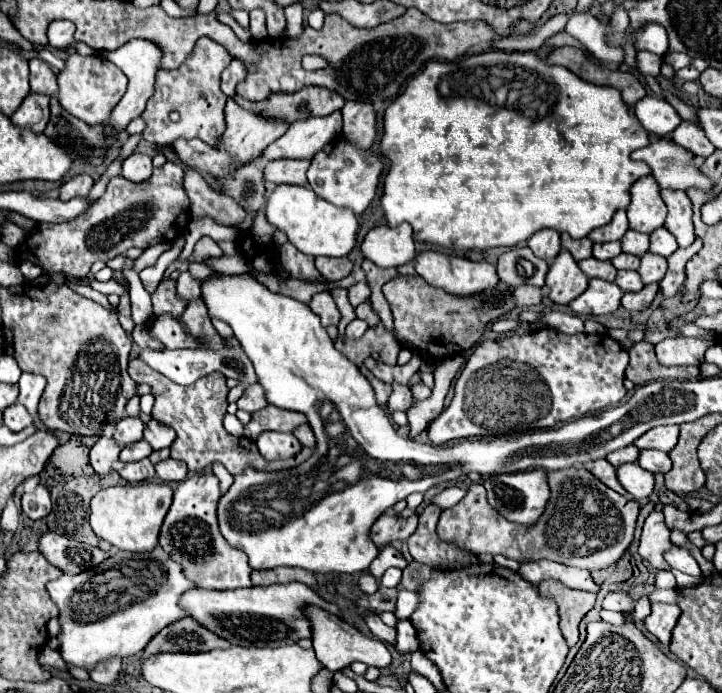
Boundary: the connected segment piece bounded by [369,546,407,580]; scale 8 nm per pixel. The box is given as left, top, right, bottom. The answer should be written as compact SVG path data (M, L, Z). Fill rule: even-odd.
M385 546L385 548L381 548L379 556L371 562L371 566L369 566L369 574L375 576L375 578L379 580L379 578L383 576L383 572L385 572L387 568L391 568L391 566L405 568L407 562L405 562L405 558L401 556L399 550L395 550L393 546Z

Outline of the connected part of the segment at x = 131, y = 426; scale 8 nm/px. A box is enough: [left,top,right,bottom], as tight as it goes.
[115,416,145,446]

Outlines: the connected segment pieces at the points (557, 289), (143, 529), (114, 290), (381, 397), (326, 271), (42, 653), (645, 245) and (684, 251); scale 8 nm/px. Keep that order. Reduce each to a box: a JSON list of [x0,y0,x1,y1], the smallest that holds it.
[[545,250,589,304],[89,482,173,552],[91,280,129,296],[369,378,387,406],[315,256,353,282],[39,646,69,670],[621,230,649,256],[659,238,703,298]]

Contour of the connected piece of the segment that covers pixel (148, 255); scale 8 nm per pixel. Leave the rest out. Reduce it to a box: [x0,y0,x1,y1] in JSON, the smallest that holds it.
[134,242,171,273]

